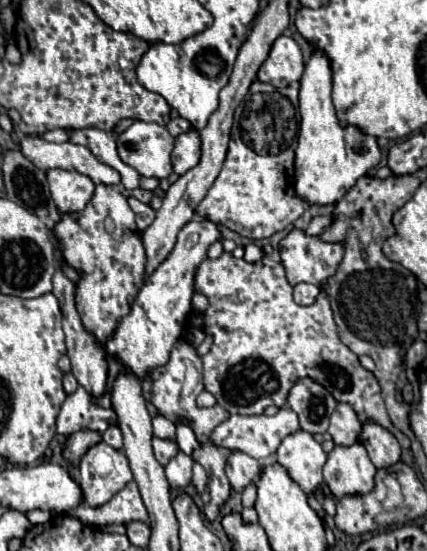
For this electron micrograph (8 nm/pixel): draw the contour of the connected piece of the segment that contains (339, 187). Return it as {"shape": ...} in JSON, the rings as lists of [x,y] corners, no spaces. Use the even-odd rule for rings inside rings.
{"shape":[[[313,48],[299,90],[301,128],[295,150],[295,188],[309,204],[335,204],[347,190],[375,168],[381,160],[381,150],[375,136],[363,134],[357,126],[341,126],[335,106],[331,102],[331,62],[327,54]]]}

